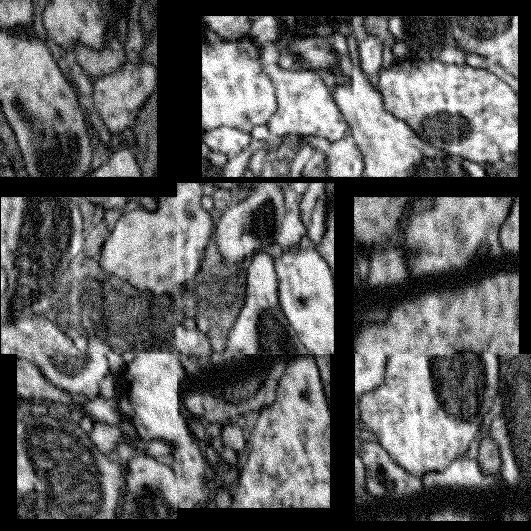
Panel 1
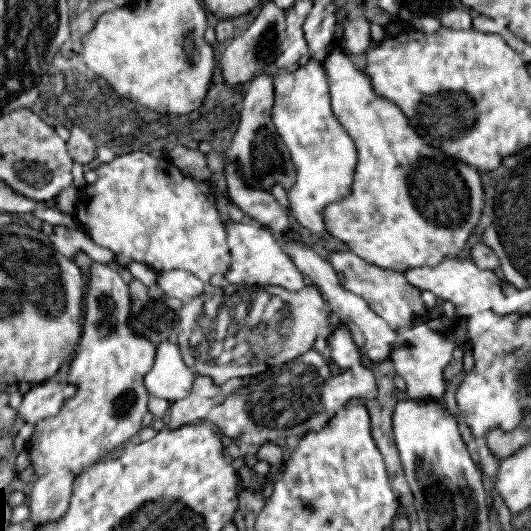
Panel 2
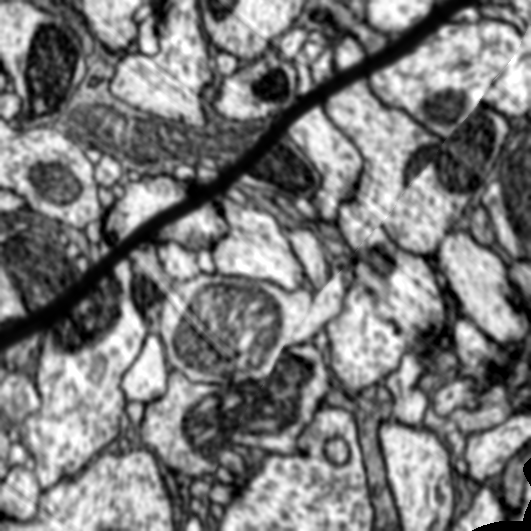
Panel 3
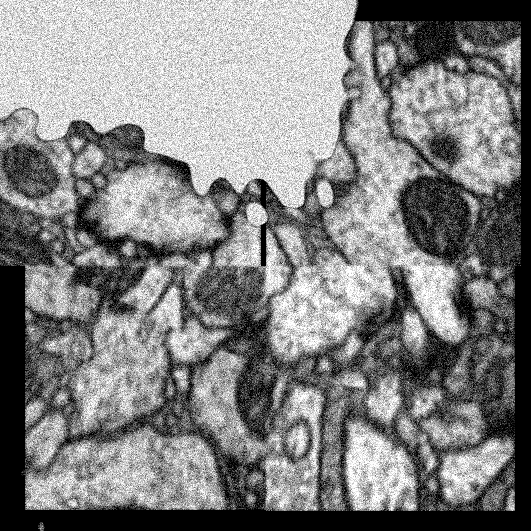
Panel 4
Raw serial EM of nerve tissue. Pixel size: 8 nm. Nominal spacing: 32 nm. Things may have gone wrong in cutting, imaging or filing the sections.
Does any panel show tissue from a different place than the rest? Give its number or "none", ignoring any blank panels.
none

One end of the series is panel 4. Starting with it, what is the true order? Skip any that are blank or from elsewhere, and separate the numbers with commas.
4, 3, 1, 2

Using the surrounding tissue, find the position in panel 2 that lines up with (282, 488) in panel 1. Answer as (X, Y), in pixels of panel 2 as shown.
(320, 501)

